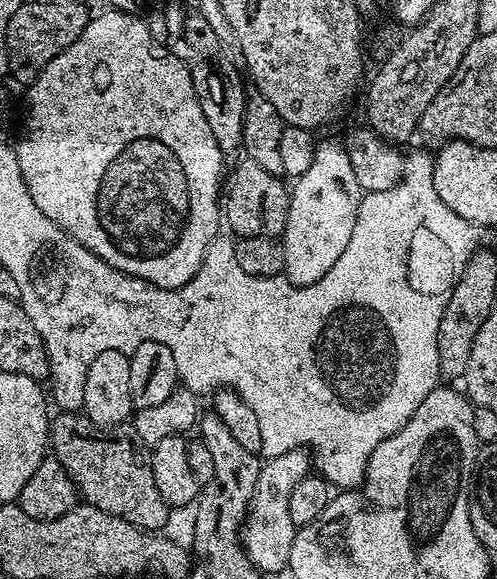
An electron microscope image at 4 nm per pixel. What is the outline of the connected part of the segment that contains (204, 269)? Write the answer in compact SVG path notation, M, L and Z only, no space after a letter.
M416 150L404 159L404 175L394 188L386 192L374 191L365 193L360 200L358 208L358 220L354 224L354 236L350 244L346 244L346 252L338 256L334 268L309 286L295 286L283 274L278 276L250 276L238 268L236 259L236 247L231 237L217 236L208 245L206 256L198 268L198 272L184 286L179 286L173 290L158 288L153 282L147 282L141 278L135 278L129 274L123 274L118 268L106 264L90 248L82 244L77 244L76 250L68 250L68 274L44 274L44 290L24 290L20 294L20 306L30 316L34 328L38 328L38 336L42 336L44 347L48 353L48 373L50 386L50 398L53 403L60 405L59 409L64 412L76 412L84 404L84 377L88 371L88 366L94 364L94 359L102 356L102 352L107 350L117 350L123 354L131 355L132 351L138 348L138 344L143 342L157 342L166 344L170 352L174 352L174 364L178 364L178 376L183 389L189 390L191 394L197 396L215 395L218 390L233 390L235 394L240 394L246 404L254 411L254 416L258 416L258 428L262 432L262 454L265 459L277 458L291 450L307 448L309 451L316 450L314 454L314 466L321 475L327 478L329 483L336 488L356 488L364 481L364 473L368 467L368 458L394 432L401 430L418 412L418 404L426 400L426 396L431 390L435 390L441 385L440 357L438 356L438 324L442 320L442 312L454 292L454 288L460 282L460 273L466 268L470 256L476 253L481 245L481 227L472 222L462 220L458 212L450 212L446 204L438 196L438 188L434 188L434 168L432 163L433 155L423 154Z

